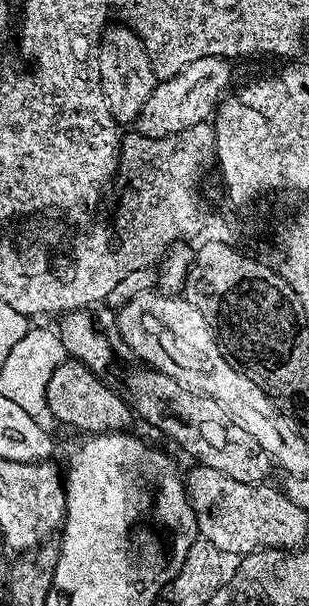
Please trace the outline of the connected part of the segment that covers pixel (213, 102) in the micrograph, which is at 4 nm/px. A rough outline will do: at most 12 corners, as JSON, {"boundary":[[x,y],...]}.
{"boundary":[[198,58],[159,81],[134,122],[146,138],[205,123],[231,63]]}

